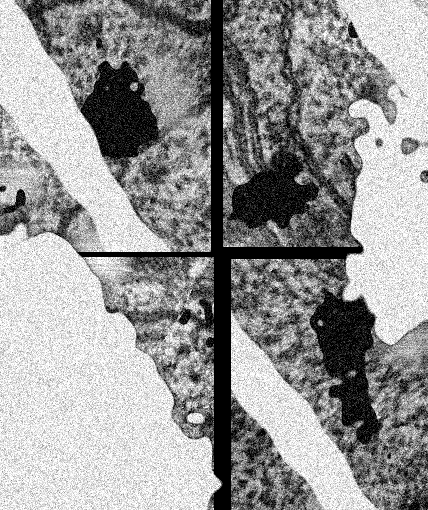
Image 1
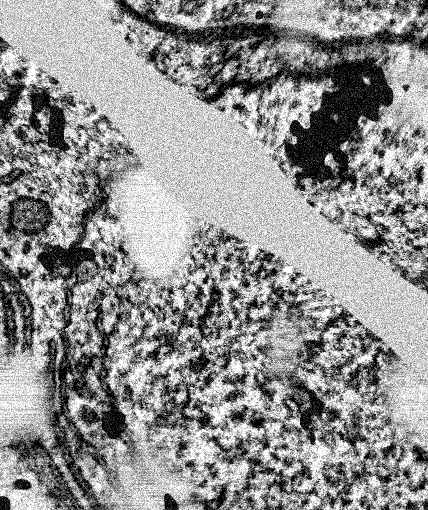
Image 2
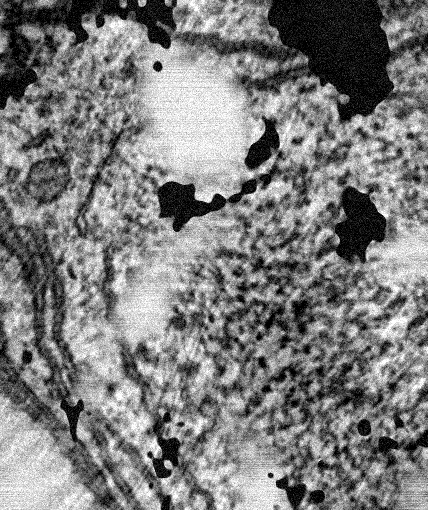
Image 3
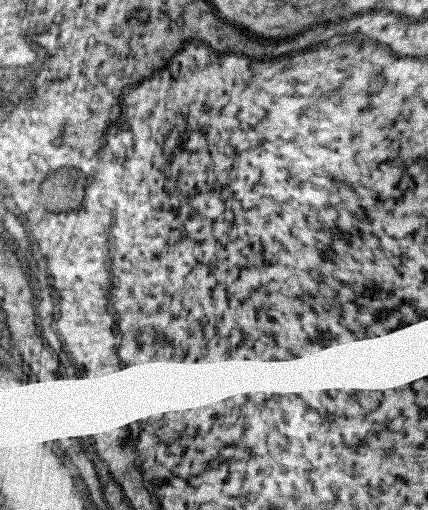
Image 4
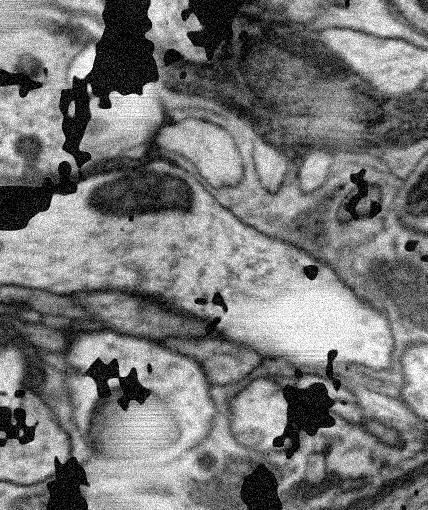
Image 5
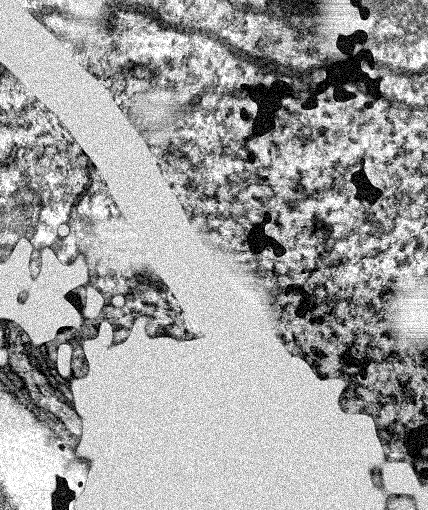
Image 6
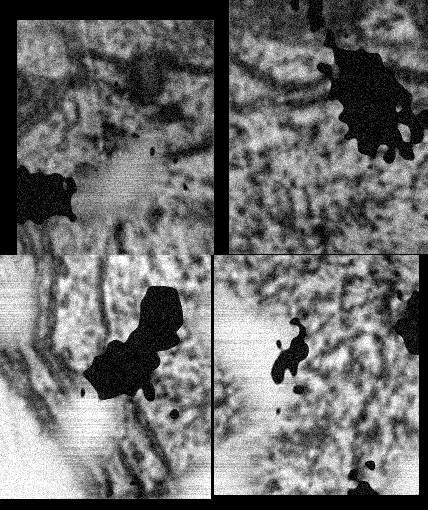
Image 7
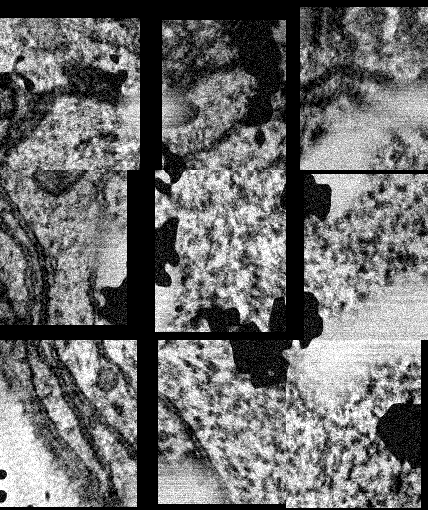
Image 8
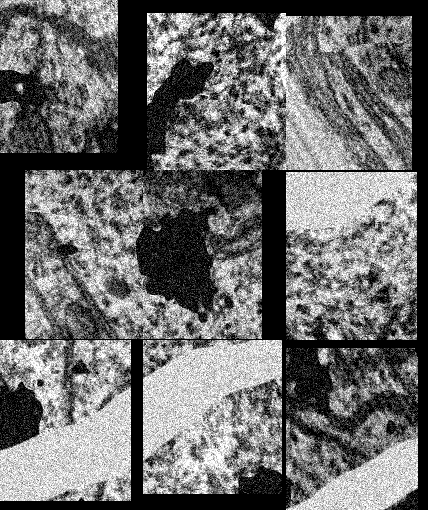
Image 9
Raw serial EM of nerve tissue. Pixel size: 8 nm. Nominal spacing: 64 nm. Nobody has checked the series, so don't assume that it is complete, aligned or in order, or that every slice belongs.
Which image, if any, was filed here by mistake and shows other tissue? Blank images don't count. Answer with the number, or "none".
5

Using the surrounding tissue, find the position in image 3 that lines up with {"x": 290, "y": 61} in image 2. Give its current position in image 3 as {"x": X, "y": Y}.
{"x": 246, "y": 69}

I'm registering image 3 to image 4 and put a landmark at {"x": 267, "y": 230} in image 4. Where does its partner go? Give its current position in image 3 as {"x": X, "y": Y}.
{"x": 308, "y": 293}

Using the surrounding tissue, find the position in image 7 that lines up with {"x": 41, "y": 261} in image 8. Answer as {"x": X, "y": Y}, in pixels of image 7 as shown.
{"x": 51, "y": 264}

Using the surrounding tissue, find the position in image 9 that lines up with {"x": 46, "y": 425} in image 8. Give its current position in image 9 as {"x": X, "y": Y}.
{"x": 354, "y": 135}

